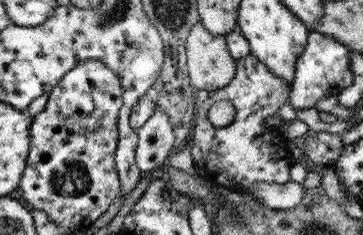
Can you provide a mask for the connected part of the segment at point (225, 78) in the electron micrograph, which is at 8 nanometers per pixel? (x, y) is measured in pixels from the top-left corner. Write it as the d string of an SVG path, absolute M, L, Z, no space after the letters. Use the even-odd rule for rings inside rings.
M199 22L192 27L186 41L187 71L191 85L194 89L208 92L222 89L235 79L237 61L231 55L227 47L227 39L224 36L214 36Z

